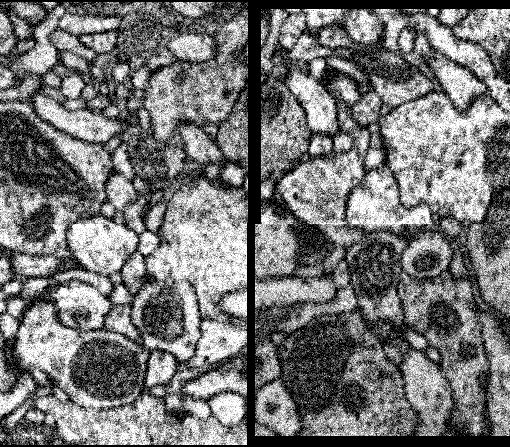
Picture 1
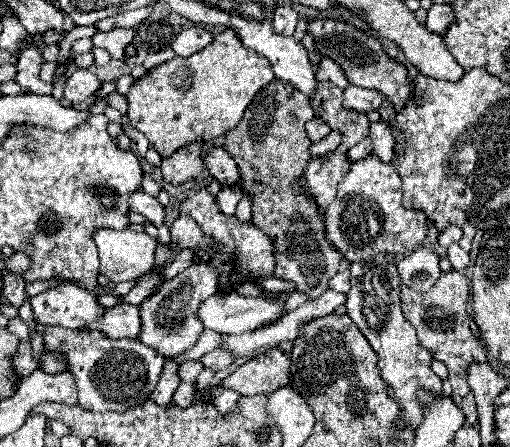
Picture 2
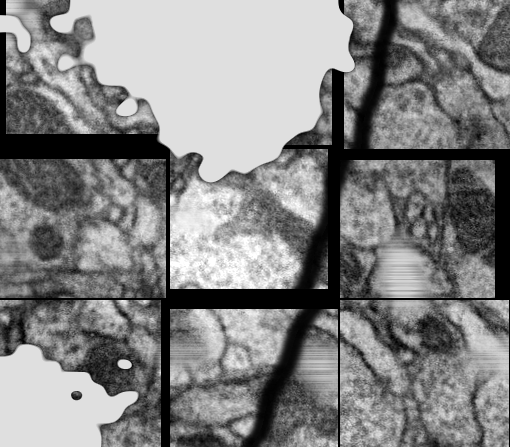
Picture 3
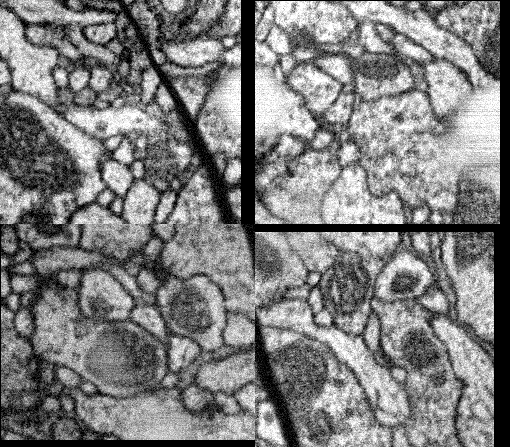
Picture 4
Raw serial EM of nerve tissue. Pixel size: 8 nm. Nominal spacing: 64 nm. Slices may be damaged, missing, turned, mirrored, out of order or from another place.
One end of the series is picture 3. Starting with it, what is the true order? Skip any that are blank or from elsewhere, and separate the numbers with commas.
3, 4, 1, 2

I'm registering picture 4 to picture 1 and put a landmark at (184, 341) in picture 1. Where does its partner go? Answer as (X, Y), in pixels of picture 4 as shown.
(208, 330)

